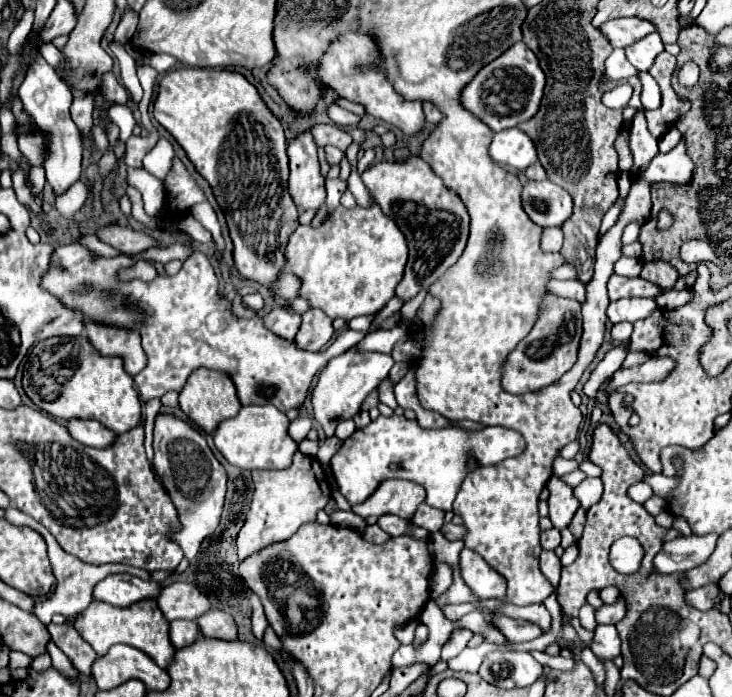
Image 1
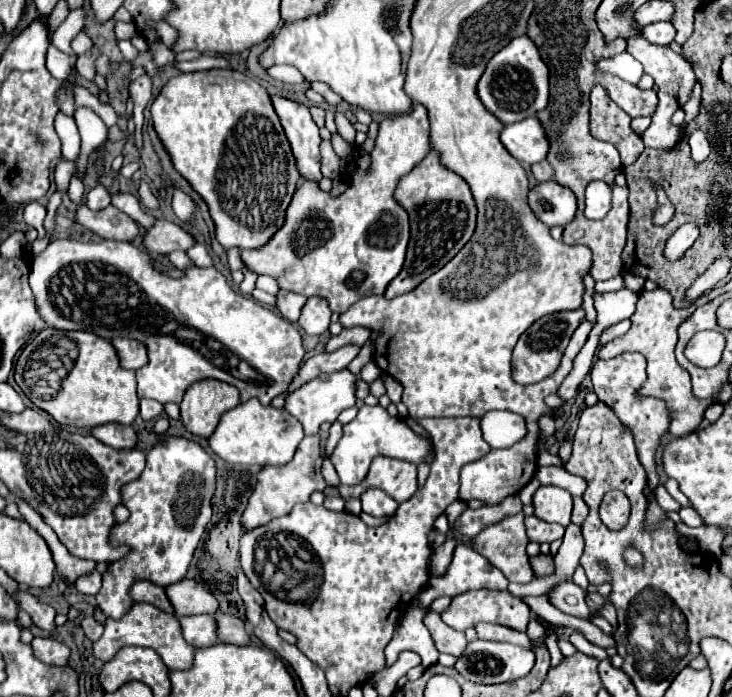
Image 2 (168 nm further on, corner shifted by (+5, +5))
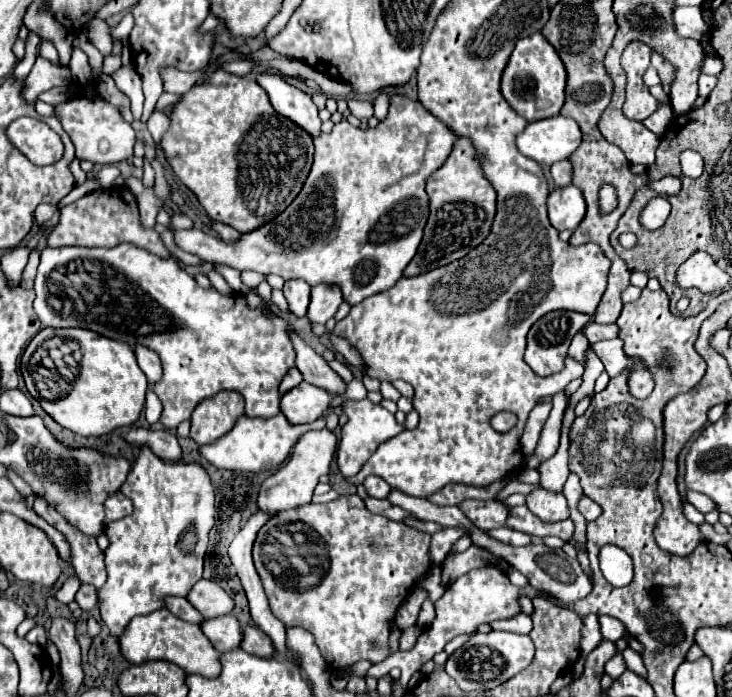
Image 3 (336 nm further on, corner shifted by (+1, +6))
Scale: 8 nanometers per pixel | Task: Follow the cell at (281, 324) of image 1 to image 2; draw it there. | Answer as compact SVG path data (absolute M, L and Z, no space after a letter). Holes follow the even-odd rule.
M283 290L277 292L277 310L289 322L297 322L299 312L301 312L305 302L307 302L307 298L297 294L297 292L283 292Z

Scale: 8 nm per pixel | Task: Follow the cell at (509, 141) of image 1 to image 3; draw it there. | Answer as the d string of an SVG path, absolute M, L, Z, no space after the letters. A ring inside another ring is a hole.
M549 117L529 123L517 135L517 149L539 165L553 165L567 159L581 143L579 125L567 117Z

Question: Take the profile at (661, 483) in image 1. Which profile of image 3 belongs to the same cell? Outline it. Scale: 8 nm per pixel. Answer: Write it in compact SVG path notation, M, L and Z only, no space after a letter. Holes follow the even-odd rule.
M687 491L685 499L687 499L687 501L689 501L697 511L701 511L701 513L709 513L709 511L713 511L713 509L715 509L715 503L713 503L707 495L703 495L703 493Z

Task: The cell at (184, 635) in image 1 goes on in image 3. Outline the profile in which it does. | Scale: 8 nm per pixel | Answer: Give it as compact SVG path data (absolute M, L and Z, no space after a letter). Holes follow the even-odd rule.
M233 615L203 619L199 627L211 645L221 653L237 649L241 643L241 625Z

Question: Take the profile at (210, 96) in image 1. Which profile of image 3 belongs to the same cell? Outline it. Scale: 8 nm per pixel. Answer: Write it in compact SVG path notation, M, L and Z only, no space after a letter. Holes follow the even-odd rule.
M215 69L203 83L181 95L181 101L173 105L169 119L171 127L163 133L159 143L167 163L179 181L197 195L211 219L225 223L239 233L251 233L283 213L299 195L309 175L313 163L313 139L309 139L309 135L293 121L275 113L269 97L253 77L237 77L223 69Z

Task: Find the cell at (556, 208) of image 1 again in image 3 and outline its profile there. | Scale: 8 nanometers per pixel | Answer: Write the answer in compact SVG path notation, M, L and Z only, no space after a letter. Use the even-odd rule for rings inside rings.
M575 185L557 187L549 191L547 209L549 209L549 221L557 231L563 229L573 231L585 217L585 199Z

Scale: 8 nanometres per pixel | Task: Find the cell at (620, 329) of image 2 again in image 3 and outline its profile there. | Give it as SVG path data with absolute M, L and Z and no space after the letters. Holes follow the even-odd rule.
M589 323L585 327L585 335L587 335L589 343L597 343L603 339L615 339L615 337L619 337L619 327L617 327L617 323L609 323L609 325Z

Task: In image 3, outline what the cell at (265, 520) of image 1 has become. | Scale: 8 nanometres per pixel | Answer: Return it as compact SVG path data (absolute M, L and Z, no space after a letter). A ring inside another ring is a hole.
M319 429L319 431L305 433L297 441L297 445L295 445L295 449L291 453L291 459L277 473L273 473L271 477L267 477L261 483L259 497L257 497L259 511L269 513L269 515L275 515L279 511L285 511L285 509L293 509L293 507L311 503L313 489L317 487L319 477L323 473L329 473L329 465L331 465L335 447L337 447L337 437L329 429Z

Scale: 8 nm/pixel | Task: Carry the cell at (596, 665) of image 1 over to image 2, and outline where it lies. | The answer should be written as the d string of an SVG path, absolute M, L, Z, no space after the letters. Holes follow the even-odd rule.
M577 630L571 634L569 642L571 642L579 652L583 652L583 654L587 654L587 656L593 656L593 658L597 658L597 660L605 660L605 658L607 658L605 648L591 644L591 642L589 642L581 632L577 632Z

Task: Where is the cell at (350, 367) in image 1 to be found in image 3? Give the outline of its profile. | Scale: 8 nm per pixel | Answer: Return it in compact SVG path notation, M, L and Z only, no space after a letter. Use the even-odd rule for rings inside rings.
M303 381L281 397L281 413L291 423L313 423L327 415L335 397L337 393Z

